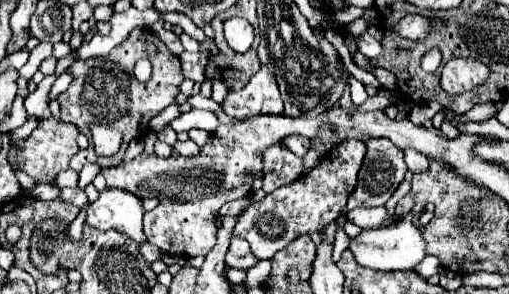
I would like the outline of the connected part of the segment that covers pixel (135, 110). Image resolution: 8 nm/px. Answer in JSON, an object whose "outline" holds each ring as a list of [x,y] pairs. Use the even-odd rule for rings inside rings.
{"outline":[[[133,29],[131,35],[129,35],[129,39],[127,39],[125,43],[117,45],[117,47],[115,47],[109,55],[105,55],[105,57],[93,57],[93,59],[85,59],[85,61],[75,61],[75,63],[71,65],[71,73],[75,75],[75,81],[69,85],[67,91],[63,91],[63,93],[59,95],[61,119],[63,119],[65,123],[75,123],[77,129],[89,137],[89,147],[83,149],[83,151],[79,151],[79,153],[71,159],[71,165],[69,165],[69,167],[75,169],[75,171],[81,171],[83,165],[89,163],[89,161],[101,163],[101,157],[97,157],[97,153],[95,153],[95,149],[93,149],[93,145],[91,145],[91,143],[93,143],[93,141],[91,141],[91,131],[89,131],[89,125],[91,125],[91,123],[103,123],[103,125],[115,127],[115,129],[119,129],[119,131],[123,133],[123,143],[121,143],[121,149],[119,149],[119,153],[117,153],[117,155],[121,155],[121,153],[125,153],[125,149],[127,149],[127,145],[129,145],[131,139],[135,139],[135,137],[145,137],[145,135],[147,135],[147,123],[149,123],[157,113],[161,113],[161,111],[167,109],[171,103],[175,103],[177,95],[181,93],[179,87],[181,87],[181,83],[183,83],[183,79],[185,79],[185,77],[183,77],[183,71],[181,71],[181,61],[179,61],[179,57],[173,55],[173,53],[165,47],[165,43],[163,43],[153,31],[147,33],[147,29]],[[143,57],[153,63],[153,77],[151,77],[147,83],[139,83],[139,81],[135,79],[135,75],[133,75],[133,65],[137,63],[137,59],[143,59]]]}

